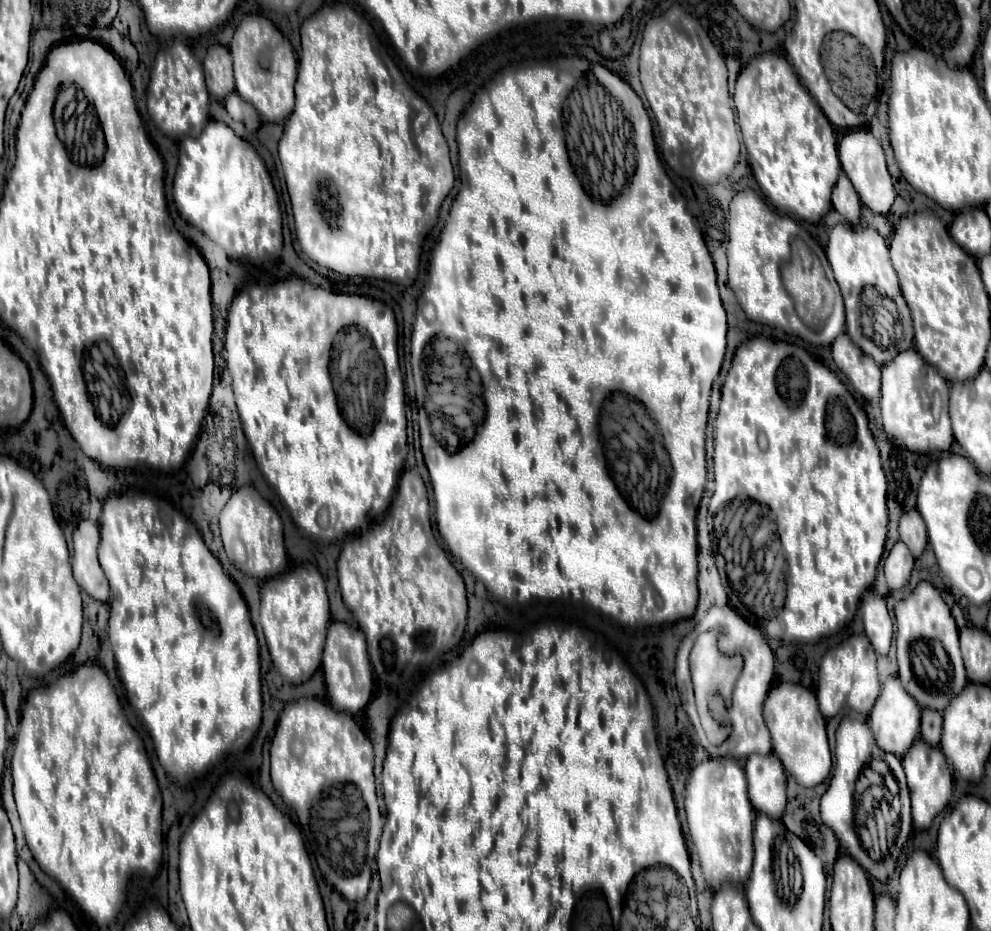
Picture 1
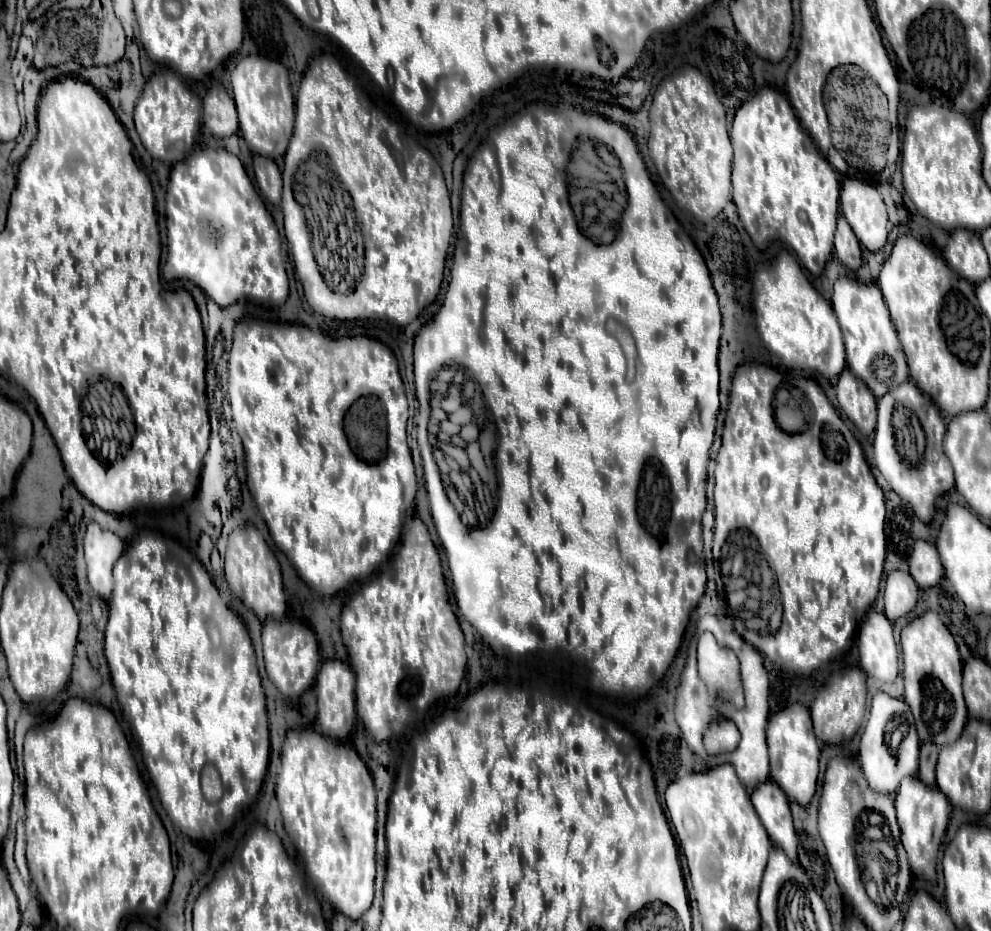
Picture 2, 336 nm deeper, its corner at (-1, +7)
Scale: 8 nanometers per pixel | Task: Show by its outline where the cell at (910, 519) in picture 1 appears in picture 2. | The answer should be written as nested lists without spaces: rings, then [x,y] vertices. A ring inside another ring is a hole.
[[[917,540],[909,560],[909,572],[919,588],[935,586],[943,576],[943,566],[937,548],[927,540]]]

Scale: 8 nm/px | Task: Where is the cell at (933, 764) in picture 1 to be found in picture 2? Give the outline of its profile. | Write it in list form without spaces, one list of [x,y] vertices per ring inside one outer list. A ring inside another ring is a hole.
[[[913,776],[913,778],[905,778],[901,782],[897,796],[895,796],[895,808],[897,808],[899,828],[901,828],[901,842],[907,852],[911,870],[917,876],[923,876],[925,880],[935,882],[937,852],[939,852],[941,838],[945,834],[949,812],[951,812],[949,798],[945,798],[945,794],[941,794],[941,790],[937,790],[937,786],[927,786],[925,782],[921,782],[921,778]]]

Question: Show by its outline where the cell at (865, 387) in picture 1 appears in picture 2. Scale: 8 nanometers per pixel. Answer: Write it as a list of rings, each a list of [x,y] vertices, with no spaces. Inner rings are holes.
[[[845,368],[837,382],[837,400],[841,410],[847,414],[849,420],[863,432],[871,434],[877,422],[877,398],[865,382],[855,378],[855,374]]]

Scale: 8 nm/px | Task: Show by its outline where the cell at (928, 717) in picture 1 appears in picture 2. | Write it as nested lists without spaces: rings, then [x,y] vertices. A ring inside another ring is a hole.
[[[923,742],[921,744],[921,756],[919,756],[919,778],[933,786],[935,784],[935,764],[937,764],[937,754],[939,748],[933,742]]]

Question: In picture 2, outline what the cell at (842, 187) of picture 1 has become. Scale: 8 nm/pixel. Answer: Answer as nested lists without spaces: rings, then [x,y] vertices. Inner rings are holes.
[[[839,214],[839,218],[837,218],[835,256],[841,260],[843,266],[847,266],[851,270],[857,270],[861,266],[861,244],[857,242],[857,236],[853,234],[849,222],[845,222],[843,214]]]

